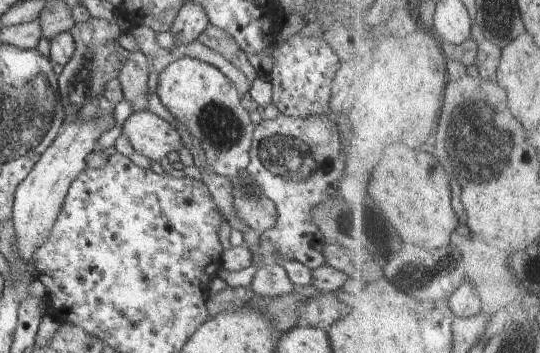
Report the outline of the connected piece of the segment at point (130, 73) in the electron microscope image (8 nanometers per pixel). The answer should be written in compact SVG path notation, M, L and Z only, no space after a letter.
M141 51L131 53L118 79L121 82L124 99L129 102L134 112L147 110L147 80L151 71L151 62Z

